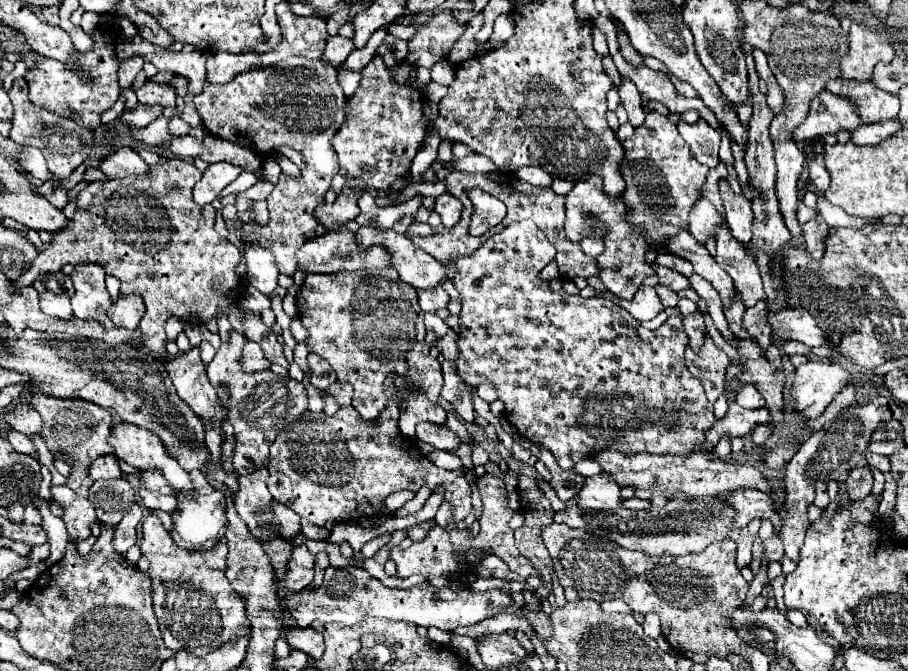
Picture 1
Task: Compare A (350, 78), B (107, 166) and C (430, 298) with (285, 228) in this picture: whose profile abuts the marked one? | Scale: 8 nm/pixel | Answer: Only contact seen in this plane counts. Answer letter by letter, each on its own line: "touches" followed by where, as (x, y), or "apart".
A: touches (341, 85)
B: apart
C: apart

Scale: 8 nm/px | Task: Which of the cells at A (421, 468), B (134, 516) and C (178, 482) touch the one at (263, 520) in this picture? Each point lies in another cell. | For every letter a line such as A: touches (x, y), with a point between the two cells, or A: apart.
A: touches (265, 483)
B: apart
C: apart

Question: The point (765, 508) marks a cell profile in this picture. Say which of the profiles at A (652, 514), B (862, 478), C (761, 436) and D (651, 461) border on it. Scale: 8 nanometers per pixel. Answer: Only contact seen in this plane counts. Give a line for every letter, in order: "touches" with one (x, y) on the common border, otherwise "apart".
A: touches (734, 514)
B: apart
C: apart
D: touches (746, 488)

